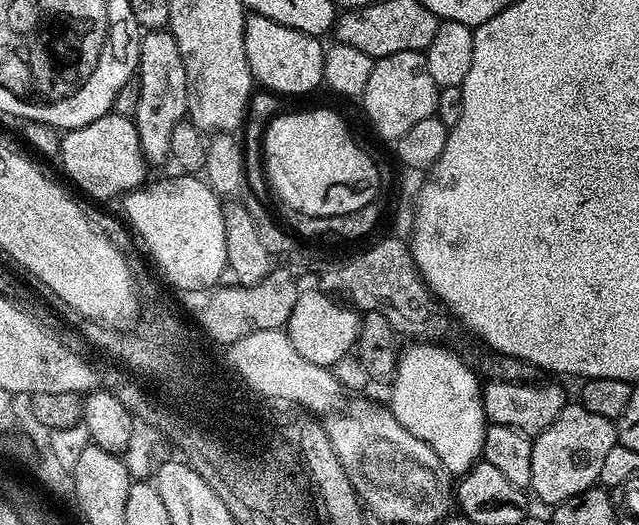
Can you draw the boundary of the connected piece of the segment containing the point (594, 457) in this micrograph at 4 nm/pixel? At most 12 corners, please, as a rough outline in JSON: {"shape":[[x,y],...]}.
{"shape":[[564,404],[531,447],[547,507],[599,480],[617,425]]}

